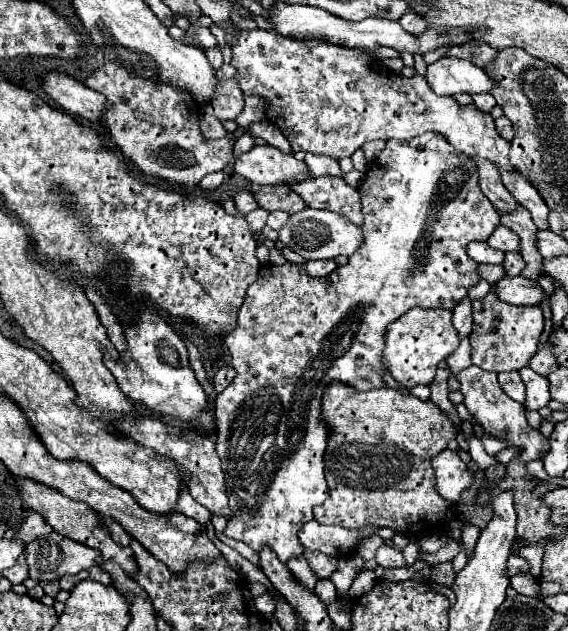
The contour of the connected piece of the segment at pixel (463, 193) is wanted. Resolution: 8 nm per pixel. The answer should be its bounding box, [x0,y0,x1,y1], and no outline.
[214,132,500,562]

